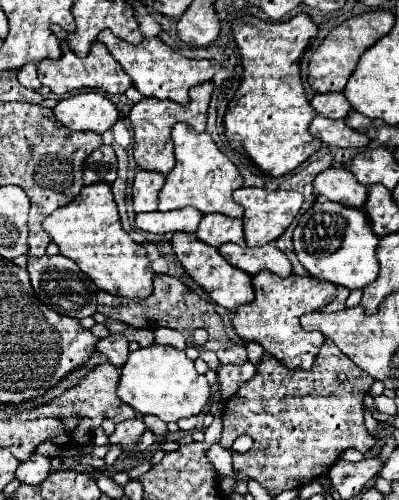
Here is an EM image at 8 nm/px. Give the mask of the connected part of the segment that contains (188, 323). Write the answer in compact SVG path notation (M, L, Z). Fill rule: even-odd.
M156 275L154 277L154 291L150 297L146 299L124 299L124 297L116 297L116 295L110 295L106 291L98 291L98 311L110 319L118 319L126 325L132 325L132 327L144 327L144 329L156 329L156 327L170 327L170 329L178 329L184 337L186 337L186 343L190 347L194 347L192 343L192 331L198 329L198 327L204 327L210 337L208 341L200 347L200 349L208 349L208 351L214 351L220 359L222 365L226 363L234 363L234 365L242 365L248 361L246 357L246 347L242 345L236 345L230 341L230 337L226 335L224 331L224 325L222 325L222 317L216 313L214 305L206 299L202 299L200 295L196 295L194 291L190 291L180 279L176 277L170 277L170 275Z

